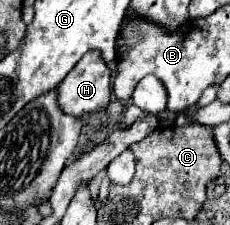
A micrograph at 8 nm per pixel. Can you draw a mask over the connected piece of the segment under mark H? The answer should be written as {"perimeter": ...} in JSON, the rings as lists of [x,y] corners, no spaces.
{"perimeter":[[[97,51],[83,55],[71,69],[71,75],[59,83],[59,105],[69,115],[99,113],[107,107],[111,95],[111,69]]]}

